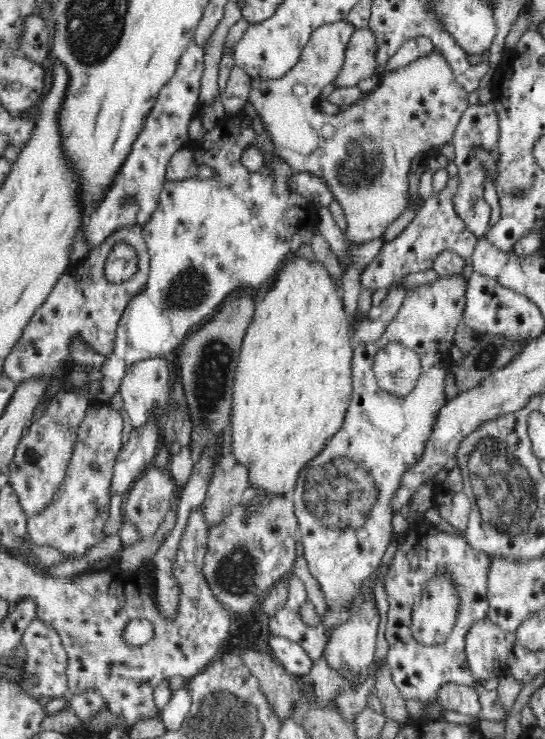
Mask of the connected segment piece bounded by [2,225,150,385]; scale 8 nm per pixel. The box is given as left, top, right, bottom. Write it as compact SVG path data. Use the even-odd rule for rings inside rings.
M138 225L123 226L111 233L102 244L93 247L89 258L83 264L72 268L76 280L80 280L80 288L64 288L64 284L60 284L64 282L64 275L57 280L53 292L50 292L46 302L34 311L12 352L5 358L2 374L18 385L62 372L62 368L72 362L70 342L74 336L80 336L92 350L96 350L96 354L102 356L112 354L122 311L130 298L146 285L150 272L147 244L141 230ZM118 241L126 241L136 249L138 270L130 280L114 285L105 278L104 263L108 253Z

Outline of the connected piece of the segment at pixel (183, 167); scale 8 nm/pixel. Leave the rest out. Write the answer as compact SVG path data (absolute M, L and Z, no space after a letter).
M195 143L174 153L169 163L165 179L167 181L198 177L207 180L216 176L216 171L208 166L196 166L194 159Z

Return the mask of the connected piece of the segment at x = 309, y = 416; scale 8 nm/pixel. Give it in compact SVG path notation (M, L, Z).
M294 256L278 271L277 278L274 279L271 288L256 299L255 311L244 335L238 364L235 370L233 382L233 395L231 400L231 426L232 442L231 449L237 464L247 468L247 479L249 484L256 486L256 490L266 492L266 494L276 494L276 496L286 496L292 494L297 483L300 482L301 472L307 464L320 454L326 443L340 431L345 412L350 406L351 399L351 370L350 361L353 350L350 348L350 323L349 315L344 308L341 288L338 288L335 280L329 275L329 272L317 260L307 261L303 257Z

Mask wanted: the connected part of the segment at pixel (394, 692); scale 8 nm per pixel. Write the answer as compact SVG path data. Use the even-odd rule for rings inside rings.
M386 663L376 673L375 695L383 706L383 716L388 721L403 723L409 718L410 704L404 701L400 691L392 682L390 665Z

